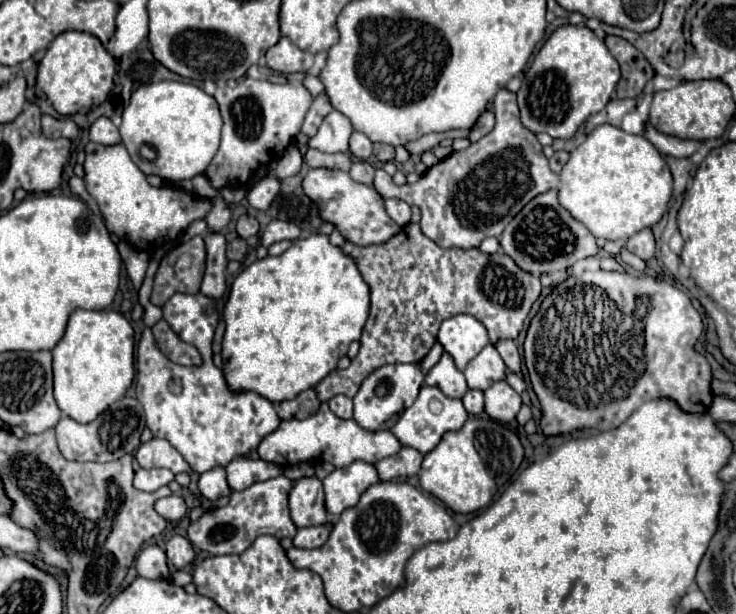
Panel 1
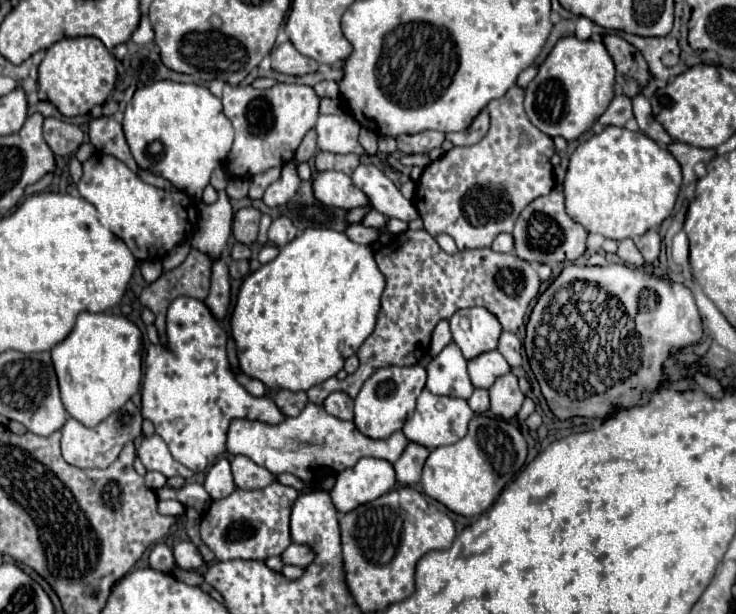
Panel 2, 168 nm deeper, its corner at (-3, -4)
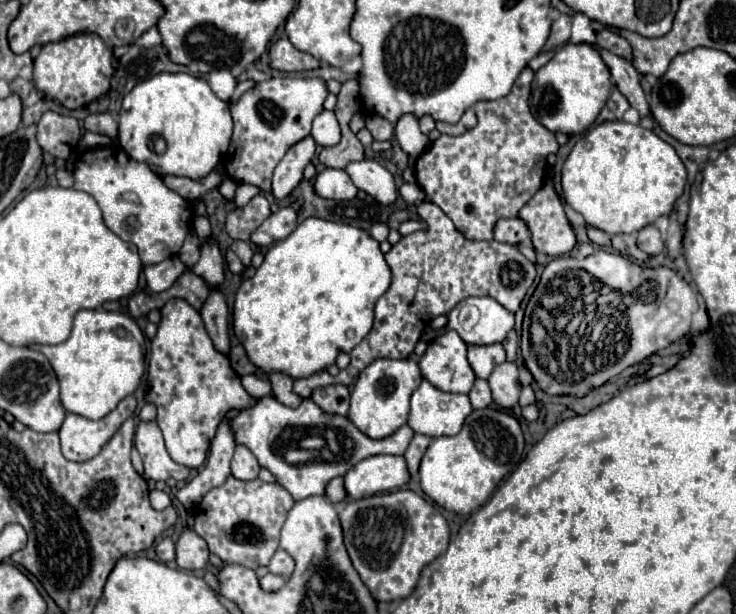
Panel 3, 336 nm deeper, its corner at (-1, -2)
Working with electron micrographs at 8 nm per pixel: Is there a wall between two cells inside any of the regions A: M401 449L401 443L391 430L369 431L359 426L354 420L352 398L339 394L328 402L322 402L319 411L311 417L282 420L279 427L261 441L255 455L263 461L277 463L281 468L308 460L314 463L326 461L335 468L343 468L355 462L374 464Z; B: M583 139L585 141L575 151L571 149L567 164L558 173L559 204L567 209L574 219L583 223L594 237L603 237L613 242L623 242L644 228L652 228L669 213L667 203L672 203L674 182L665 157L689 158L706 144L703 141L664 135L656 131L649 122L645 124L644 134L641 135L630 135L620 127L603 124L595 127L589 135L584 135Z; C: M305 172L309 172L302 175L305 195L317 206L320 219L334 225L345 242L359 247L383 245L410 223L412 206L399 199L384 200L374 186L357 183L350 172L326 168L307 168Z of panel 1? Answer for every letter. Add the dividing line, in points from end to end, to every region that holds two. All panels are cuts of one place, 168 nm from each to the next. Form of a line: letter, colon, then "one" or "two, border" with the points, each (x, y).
A: two, border (328, 402), (328, 406), (339, 417), (353, 418)
B: two, border (644, 134), (654, 146), (664, 157)
C: two, border (385, 200), (384, 209), (401, 227)

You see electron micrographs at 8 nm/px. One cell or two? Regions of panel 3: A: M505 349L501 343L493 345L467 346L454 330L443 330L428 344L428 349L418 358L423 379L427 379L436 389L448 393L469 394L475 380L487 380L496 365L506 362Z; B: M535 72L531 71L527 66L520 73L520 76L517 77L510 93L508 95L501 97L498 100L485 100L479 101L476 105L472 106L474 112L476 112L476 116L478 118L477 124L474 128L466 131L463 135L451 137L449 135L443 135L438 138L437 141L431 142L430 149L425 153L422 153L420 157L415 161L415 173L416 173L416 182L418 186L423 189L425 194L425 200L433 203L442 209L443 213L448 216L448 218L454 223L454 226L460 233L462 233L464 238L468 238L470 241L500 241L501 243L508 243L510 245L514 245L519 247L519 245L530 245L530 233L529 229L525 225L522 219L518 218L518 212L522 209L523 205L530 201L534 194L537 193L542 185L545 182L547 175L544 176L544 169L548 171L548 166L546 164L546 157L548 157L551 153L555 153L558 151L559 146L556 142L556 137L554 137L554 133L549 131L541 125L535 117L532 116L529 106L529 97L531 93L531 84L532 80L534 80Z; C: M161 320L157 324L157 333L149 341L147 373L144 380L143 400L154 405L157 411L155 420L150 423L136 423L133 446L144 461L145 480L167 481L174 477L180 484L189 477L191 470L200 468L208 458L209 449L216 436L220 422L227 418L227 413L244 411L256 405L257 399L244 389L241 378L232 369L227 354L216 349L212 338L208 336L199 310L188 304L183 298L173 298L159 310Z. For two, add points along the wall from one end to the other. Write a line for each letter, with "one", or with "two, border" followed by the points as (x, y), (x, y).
A: two, border (467, 346), (467, 363), (476, 378)
B: two, border (516, 217), (502, 217), (493, 226), (493, 239)
C: two, border (155, 419), (167, 453), (176, 462), (190, 470)

